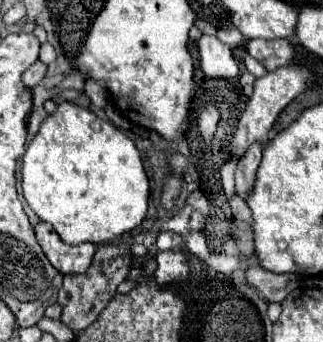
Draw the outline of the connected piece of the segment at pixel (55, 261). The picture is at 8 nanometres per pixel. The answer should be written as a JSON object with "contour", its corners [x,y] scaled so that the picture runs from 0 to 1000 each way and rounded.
{"contour":[[[139,646],[115,652],[108,681],[115,681],[115,705],[127,711],[133,740],[146,746],[152,769],[183,798],[195,798],[195,804],[207,804],[207,798],[257,798],[282,775],[282,751],[294,740],[288,711],[207,716],[207,711],[195,711],[183,699],[170,670]]]}

